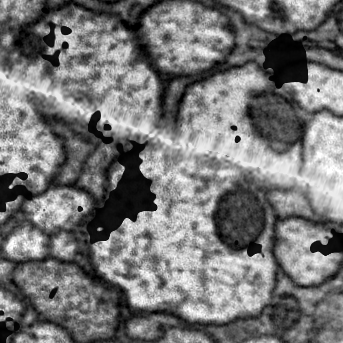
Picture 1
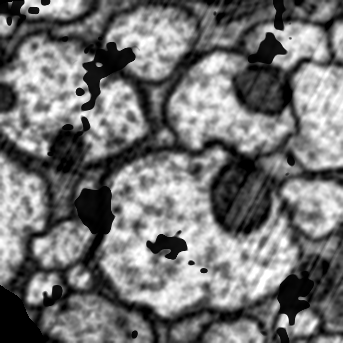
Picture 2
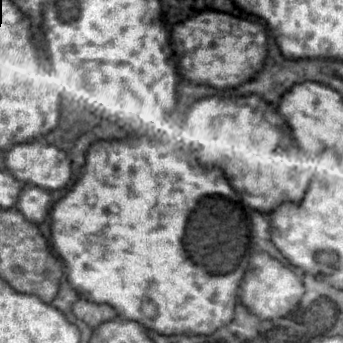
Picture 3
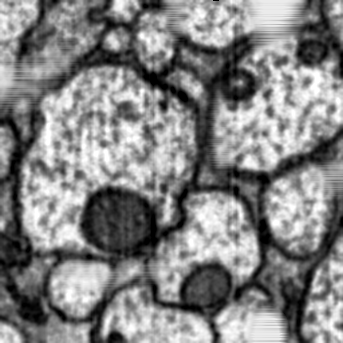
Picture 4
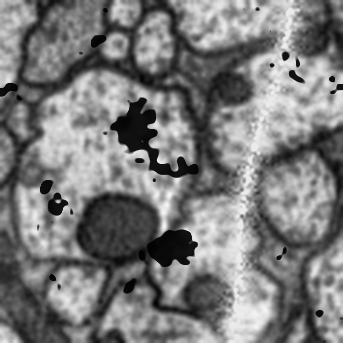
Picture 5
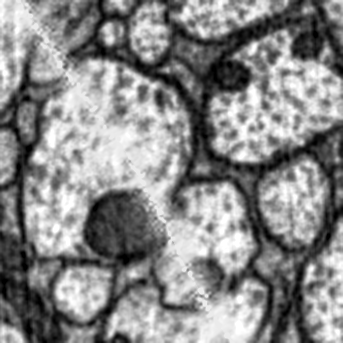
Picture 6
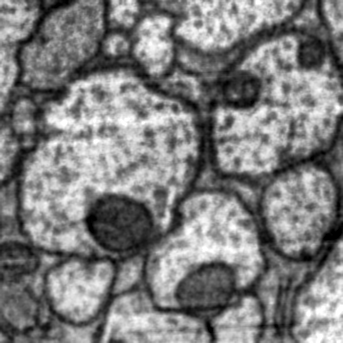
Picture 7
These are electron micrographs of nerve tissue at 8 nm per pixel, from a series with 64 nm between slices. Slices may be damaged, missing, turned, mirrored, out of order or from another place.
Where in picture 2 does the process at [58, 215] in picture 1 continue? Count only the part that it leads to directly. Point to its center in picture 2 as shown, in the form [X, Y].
[66, 242]

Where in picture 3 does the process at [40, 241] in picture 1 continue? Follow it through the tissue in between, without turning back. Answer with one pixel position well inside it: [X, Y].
[1, 188]

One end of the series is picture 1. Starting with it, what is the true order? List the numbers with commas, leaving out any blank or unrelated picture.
1, 7, 2, 4, 6, 5, 3

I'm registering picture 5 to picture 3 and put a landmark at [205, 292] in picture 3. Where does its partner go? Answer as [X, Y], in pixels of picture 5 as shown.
[59, 226]

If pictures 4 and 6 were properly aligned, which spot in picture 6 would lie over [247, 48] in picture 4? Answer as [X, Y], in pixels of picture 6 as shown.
[242, 42]

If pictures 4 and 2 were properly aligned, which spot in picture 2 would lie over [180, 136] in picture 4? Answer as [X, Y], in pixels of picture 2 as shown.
[136, 179]

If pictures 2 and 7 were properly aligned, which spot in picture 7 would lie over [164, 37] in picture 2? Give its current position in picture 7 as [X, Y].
[296, 224]

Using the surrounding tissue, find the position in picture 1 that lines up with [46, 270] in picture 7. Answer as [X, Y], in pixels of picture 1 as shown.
[293, 287]

